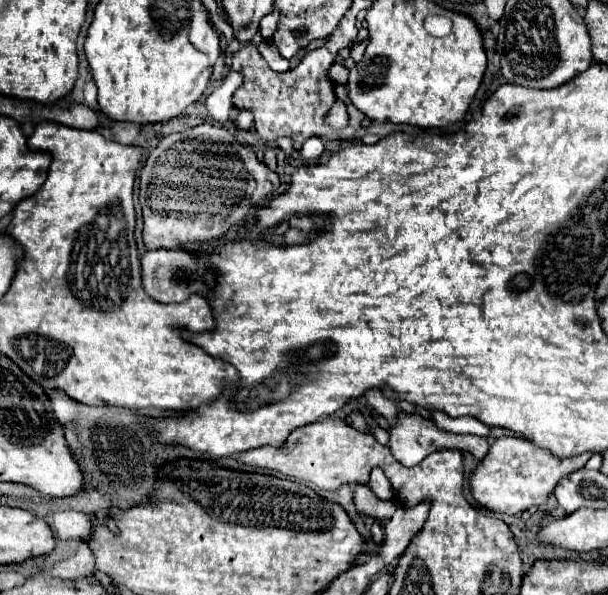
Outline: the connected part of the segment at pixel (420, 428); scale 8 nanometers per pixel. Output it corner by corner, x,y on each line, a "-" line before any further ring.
398,412
398,414
396,414
396,424
390,424
388,434
390,434
390,444
388,444
388,446
390,446
392,454
398,458
398,462
404,462
404,466
416,466
424,456
436,452
438,448
468,450
468,452
472,452
478,460
484,460
484,456
488,454
488,448
490,448
490,444
488,444
486,438
444,432
444,430
438,430
432,422
428,422
428,420
422,418
420,414
408,414
408,412

